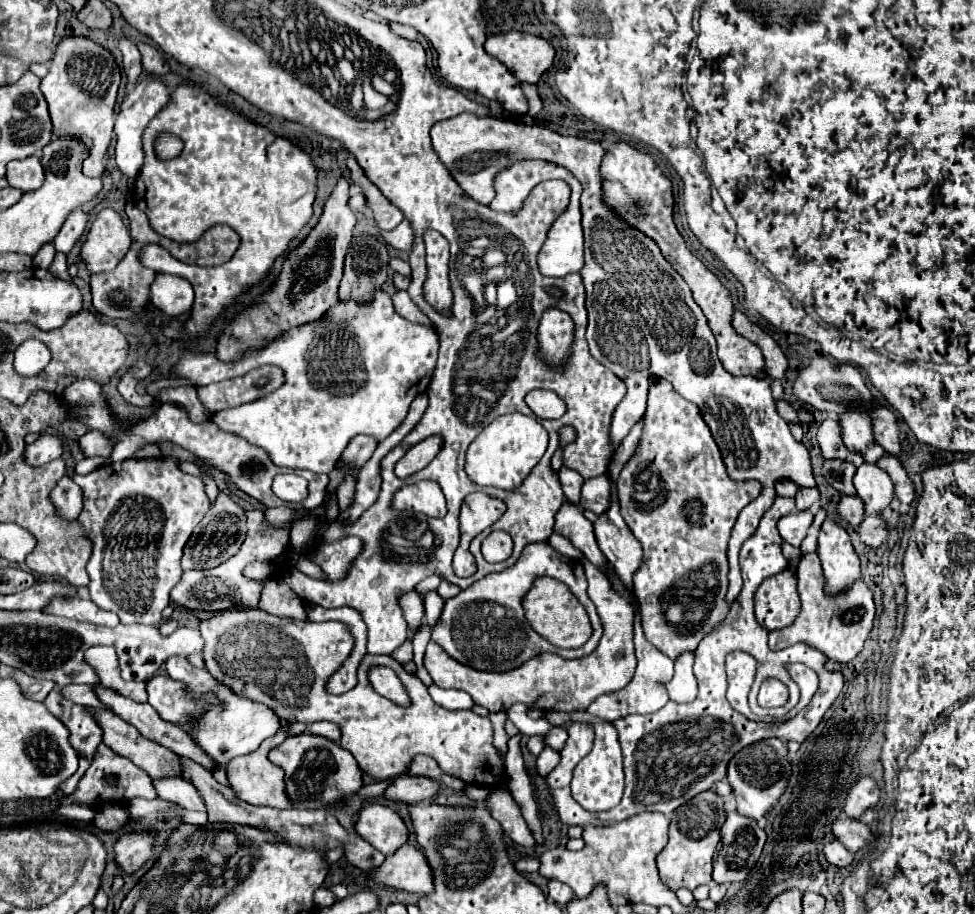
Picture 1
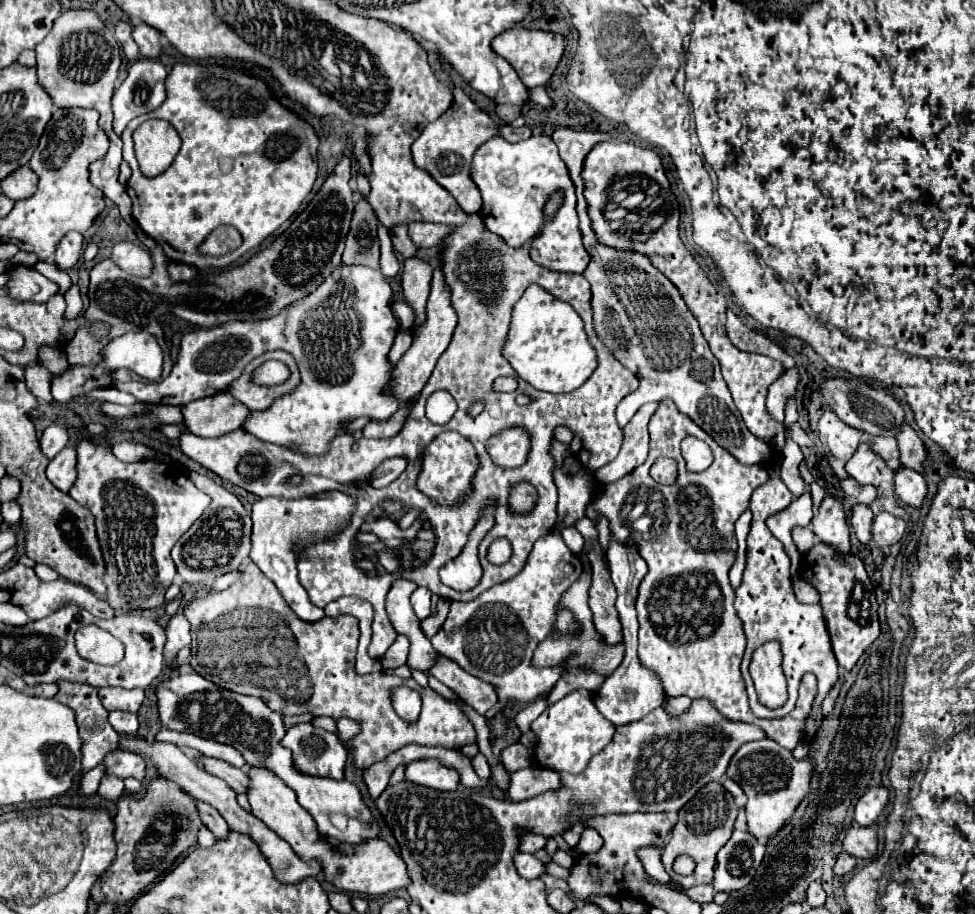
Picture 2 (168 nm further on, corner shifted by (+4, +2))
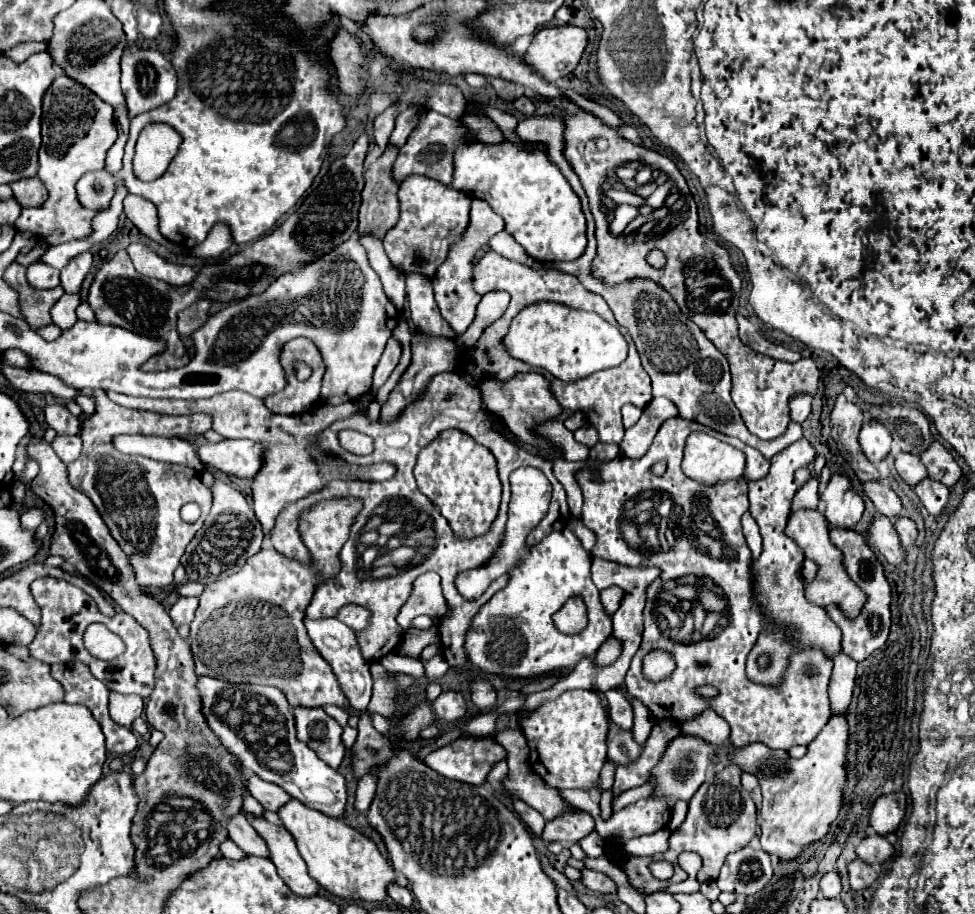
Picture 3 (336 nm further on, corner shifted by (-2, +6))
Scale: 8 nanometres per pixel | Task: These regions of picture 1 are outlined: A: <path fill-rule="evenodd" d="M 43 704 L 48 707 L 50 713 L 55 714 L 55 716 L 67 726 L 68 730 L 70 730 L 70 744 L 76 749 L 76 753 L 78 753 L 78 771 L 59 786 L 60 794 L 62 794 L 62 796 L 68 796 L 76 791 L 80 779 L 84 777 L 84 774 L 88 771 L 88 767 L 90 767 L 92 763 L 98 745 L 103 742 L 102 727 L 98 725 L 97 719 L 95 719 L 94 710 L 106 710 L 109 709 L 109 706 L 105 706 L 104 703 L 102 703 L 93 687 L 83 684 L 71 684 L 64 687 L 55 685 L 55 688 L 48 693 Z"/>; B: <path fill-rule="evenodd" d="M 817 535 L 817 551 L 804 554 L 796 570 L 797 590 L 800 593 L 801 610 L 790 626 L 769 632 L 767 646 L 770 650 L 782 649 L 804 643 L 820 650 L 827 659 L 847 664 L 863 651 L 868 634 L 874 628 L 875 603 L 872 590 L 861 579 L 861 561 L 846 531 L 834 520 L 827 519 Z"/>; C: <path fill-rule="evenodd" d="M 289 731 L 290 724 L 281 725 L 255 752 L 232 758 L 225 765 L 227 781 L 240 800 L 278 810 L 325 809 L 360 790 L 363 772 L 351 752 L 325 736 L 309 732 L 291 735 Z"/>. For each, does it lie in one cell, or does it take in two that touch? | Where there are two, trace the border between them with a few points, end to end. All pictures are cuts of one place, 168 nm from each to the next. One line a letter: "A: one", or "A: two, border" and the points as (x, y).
A: two, border (61, 687), (60, 691), (66, 698), (89, 706), (93, 710)
B: two, border (817, 551), (825, 582), (824, 588), (827, 593), (841, 592), (854, 581), (860, 579)
C: two, border (290, 736), (276, 745), (267, 757), (282, 770), (286, 796), (295, 808)

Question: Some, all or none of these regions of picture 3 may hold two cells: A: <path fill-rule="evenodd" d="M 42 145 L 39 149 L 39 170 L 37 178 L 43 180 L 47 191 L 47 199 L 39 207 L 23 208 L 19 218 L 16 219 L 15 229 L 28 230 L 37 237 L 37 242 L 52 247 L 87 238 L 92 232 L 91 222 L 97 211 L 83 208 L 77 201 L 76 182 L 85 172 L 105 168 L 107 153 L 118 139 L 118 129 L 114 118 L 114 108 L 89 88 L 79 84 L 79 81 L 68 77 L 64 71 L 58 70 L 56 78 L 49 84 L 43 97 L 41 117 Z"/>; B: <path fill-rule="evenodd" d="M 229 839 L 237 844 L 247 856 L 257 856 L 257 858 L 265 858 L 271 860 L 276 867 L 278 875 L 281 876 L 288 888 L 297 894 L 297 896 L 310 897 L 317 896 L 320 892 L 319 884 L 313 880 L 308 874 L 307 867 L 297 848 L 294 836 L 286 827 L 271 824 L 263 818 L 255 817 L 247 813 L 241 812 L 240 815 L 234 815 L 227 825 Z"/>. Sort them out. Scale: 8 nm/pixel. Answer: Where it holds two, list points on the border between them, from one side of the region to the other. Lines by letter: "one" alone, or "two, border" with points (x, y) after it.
A: one
B: two, border (243, 812), (263, 838), (270, 852), (269, 858)

